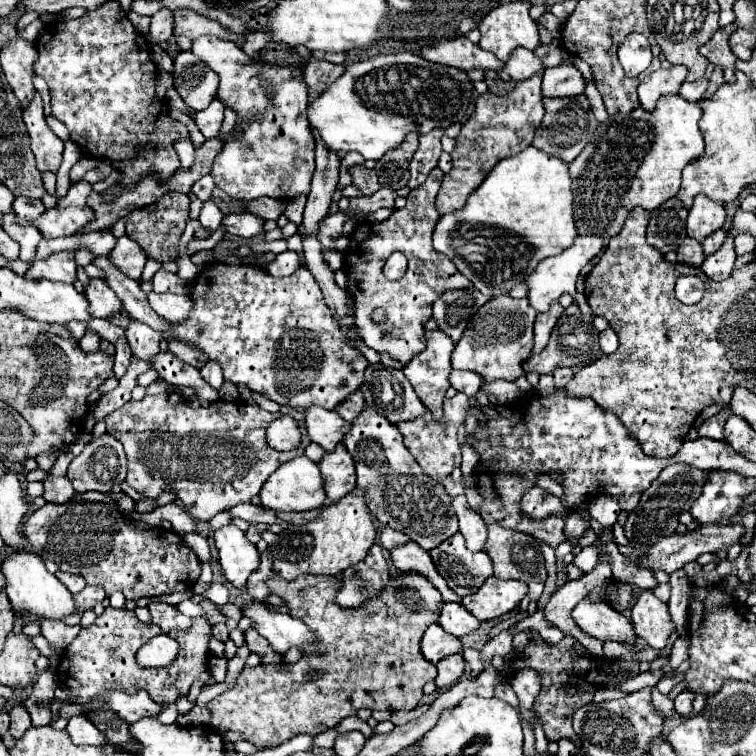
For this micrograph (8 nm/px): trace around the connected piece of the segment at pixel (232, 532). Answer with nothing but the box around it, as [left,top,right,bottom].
[213,524,259,588]

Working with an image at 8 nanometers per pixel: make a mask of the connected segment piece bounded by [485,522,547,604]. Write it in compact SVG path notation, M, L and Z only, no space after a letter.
M499 522L487 524L485 554L491 558L491 562L493 562L493 574L497 578L503 578L503 580L513 578L513 580L521 580L521 582L525 582L529 586L529 592L525 596L527 600L523 600L523 604L529 604L531 600L539 600L539 596L543 594L545 580L547 580L547 570L545 570L541 548L539 548L539 544L529 534L509 530L509 528L501 526Z

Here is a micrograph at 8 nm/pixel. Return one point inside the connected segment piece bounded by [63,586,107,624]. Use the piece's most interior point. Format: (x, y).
(87, 599)

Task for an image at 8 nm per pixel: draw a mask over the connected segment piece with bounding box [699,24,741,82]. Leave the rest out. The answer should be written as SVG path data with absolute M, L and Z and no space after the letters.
M729 24L729 26L721 26L713 38L709 40L709 44L703 44L699 48L699 52L711 62L711 64L717 64L723 68L725 72L725 82L733 82L735 80L735 70L739 68L739 58L731 52L727 40L729 40L729 34L735 30L737 26L735 24Z

